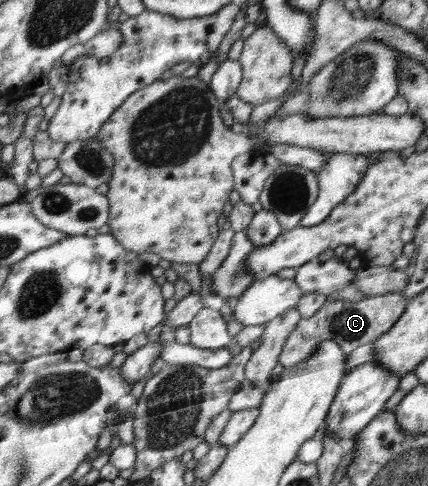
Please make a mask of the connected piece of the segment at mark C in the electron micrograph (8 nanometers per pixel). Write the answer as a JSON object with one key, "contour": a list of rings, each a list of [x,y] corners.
{"contour":[[[404,289],[398,293],[373,297],[367,296],[359,302],[327,300],[313,317],[301,319],[297,323],[297,327],[287,337],[287,341],[283,345],[283,351],[281,351],[277,361],[284,368],[296,367],[297,364],[305,363],[305,360],[309,359],[309,356],[313,356],[313,352],[317,351],[323,340],[338,342],[339,347],[346,354],[351,353],[353,349],[357,349],[360,345],[373,343],[373,341],[379,339],[384,333],[391,331],[395,327],[397,321],[407,311],[408,301],[405,298]]]}

